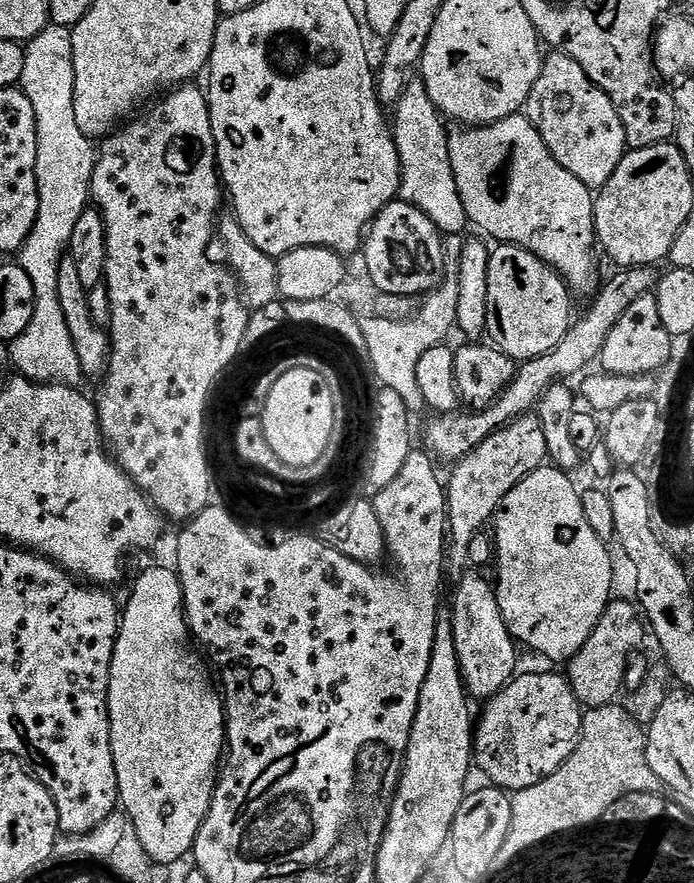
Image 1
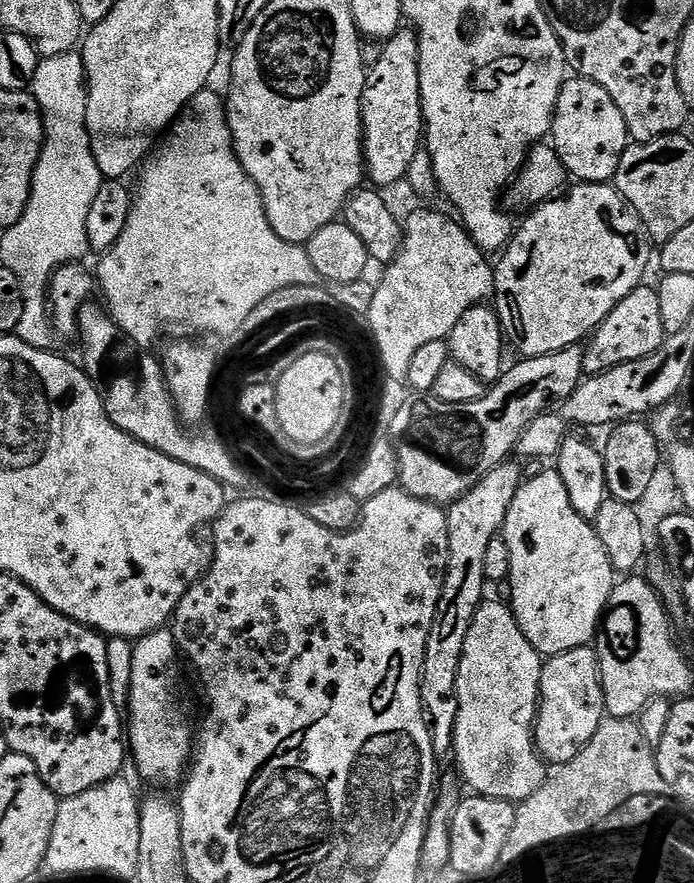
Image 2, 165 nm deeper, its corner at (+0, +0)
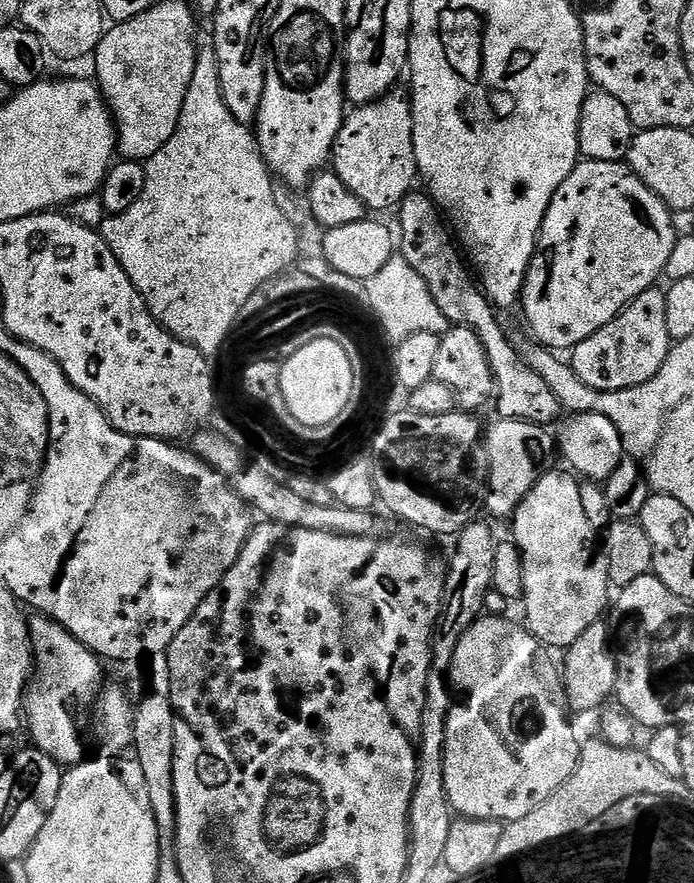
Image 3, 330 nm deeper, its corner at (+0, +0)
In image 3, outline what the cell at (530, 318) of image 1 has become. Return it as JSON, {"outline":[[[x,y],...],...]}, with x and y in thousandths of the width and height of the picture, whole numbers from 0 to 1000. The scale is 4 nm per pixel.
{"outline":[[[837,180],[821,202],[804,211],[793,238],[787,238],[772,287],[758,310],[749,344],[755,349],[755,362],[767,375],[765,384],[794,396],[827,395],[844,387],[850,378],[867,374],[908,341],[941,325],[950,318],[945,316],[957,313],[965,283],[971,283],[977,259],[968,248],[968,237],[911,196],[903,185]]]}

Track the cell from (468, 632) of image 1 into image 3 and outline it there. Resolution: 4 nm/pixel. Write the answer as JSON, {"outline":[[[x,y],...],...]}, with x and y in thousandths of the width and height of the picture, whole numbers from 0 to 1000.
{"outline":[[[703,696],[680,706],[666,718],[660,736],[654,736],[648,762],[654,796],[643,822],[643,899],[659,925],[733,933],[775,917],[817,886],[836,862],[839,843],[830,839],[830,829],[818,817],[813,768],[803,749],[795,749],[797,740],[754,706]]]}

